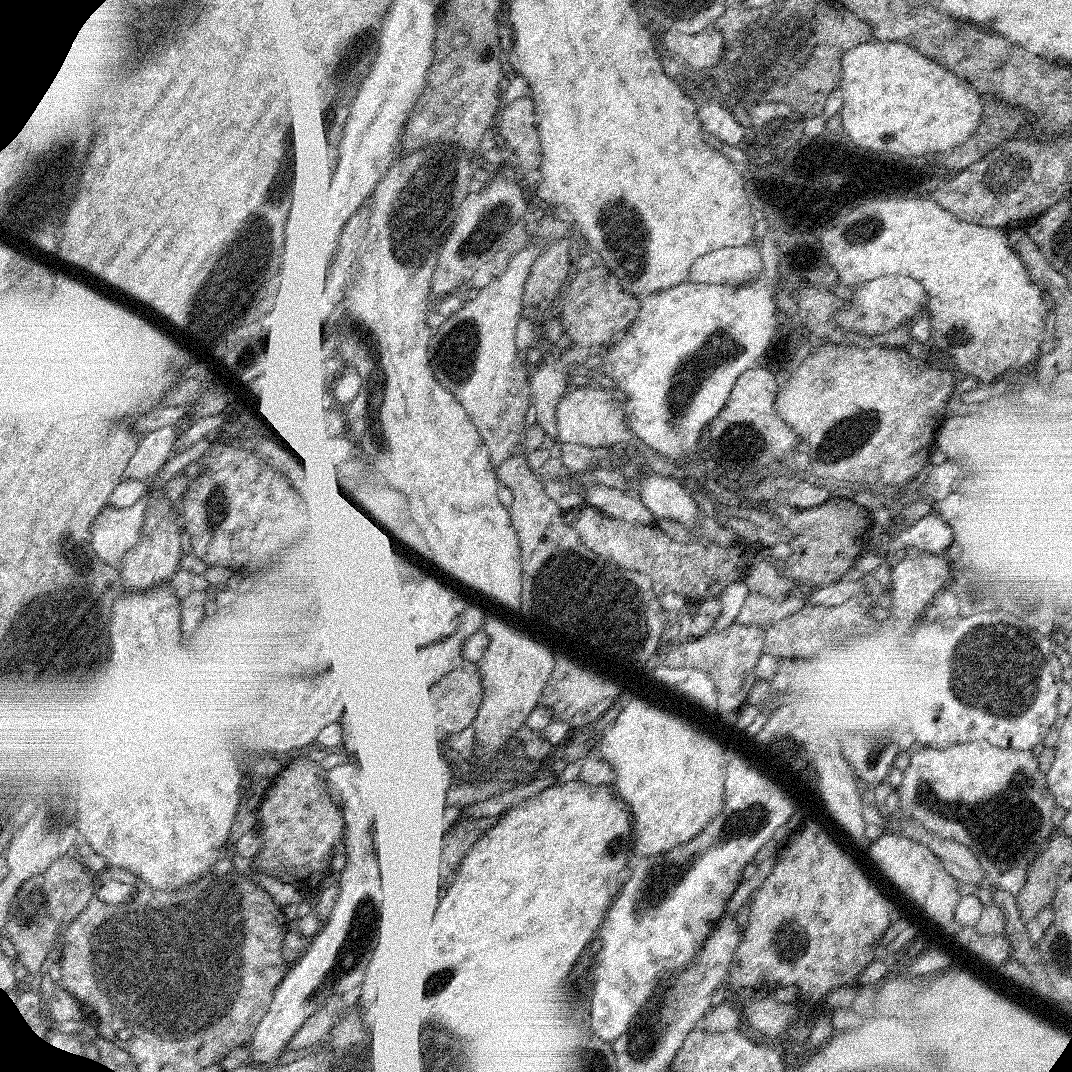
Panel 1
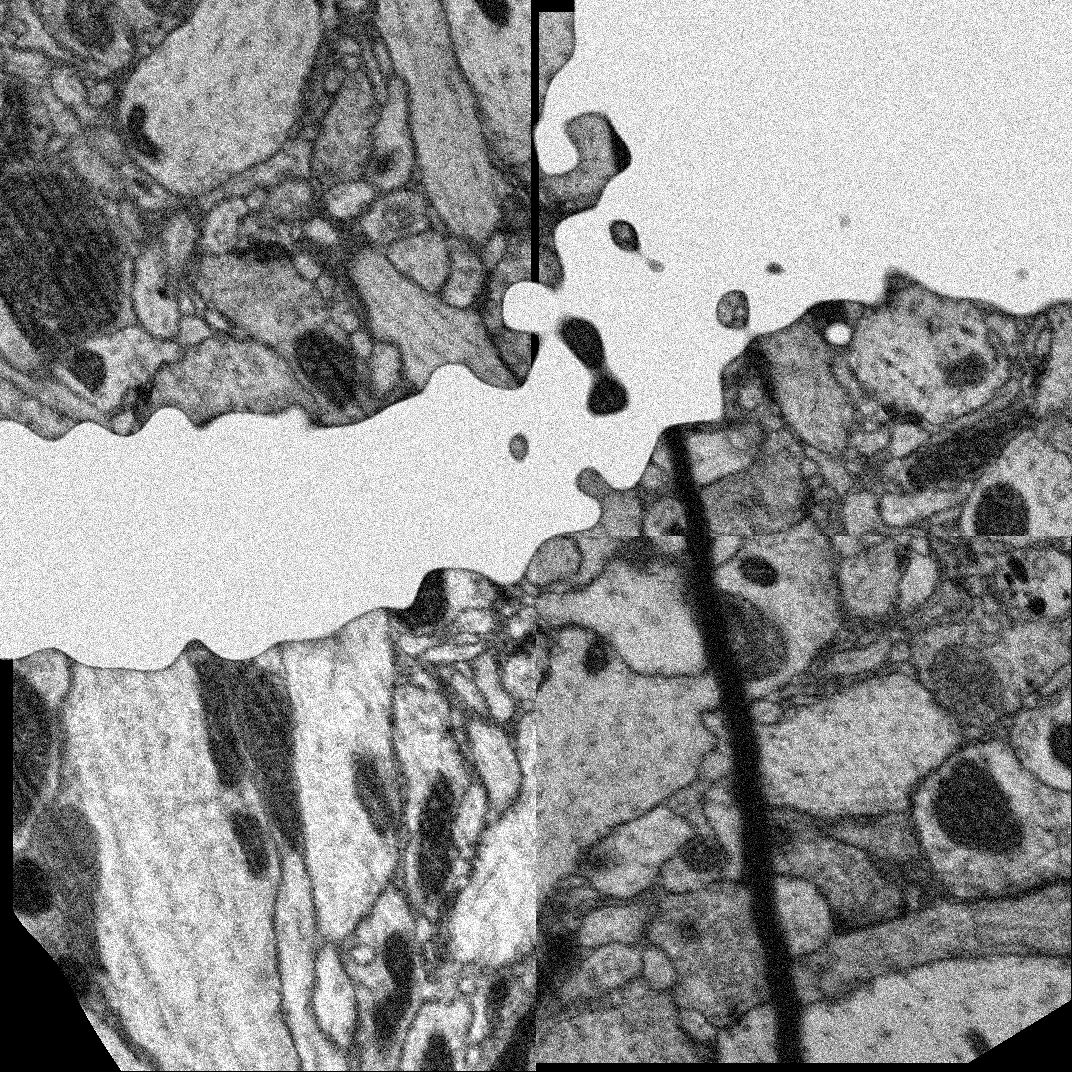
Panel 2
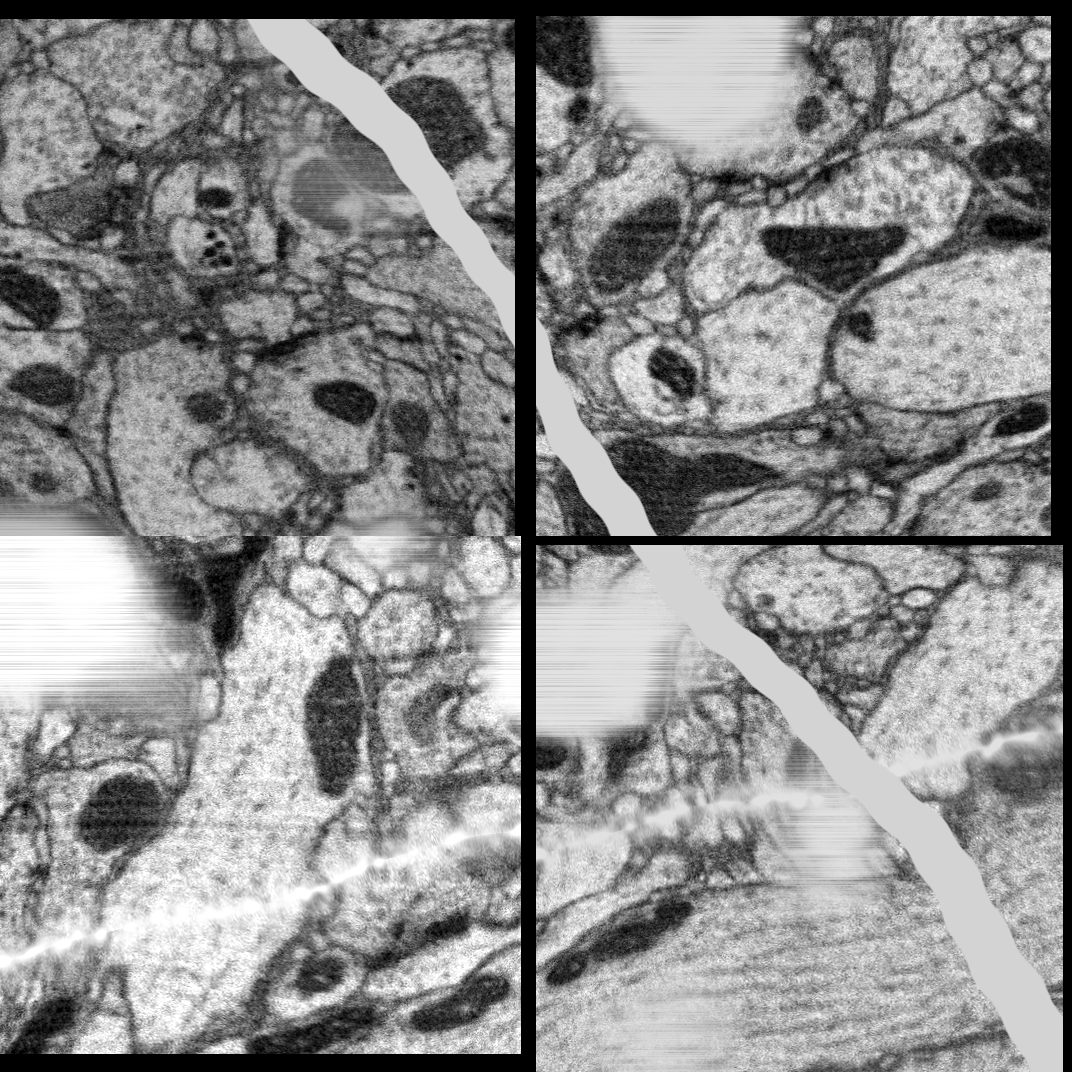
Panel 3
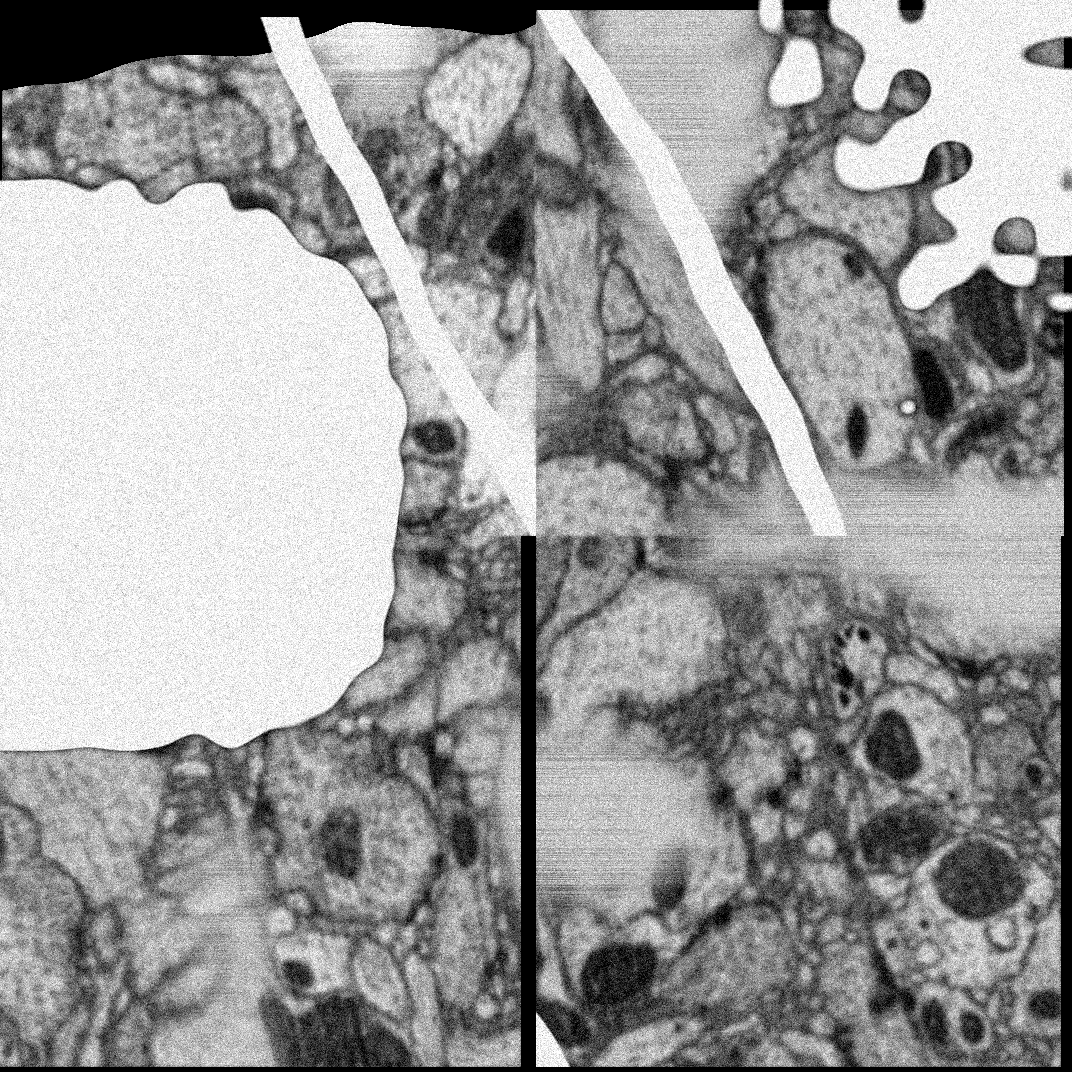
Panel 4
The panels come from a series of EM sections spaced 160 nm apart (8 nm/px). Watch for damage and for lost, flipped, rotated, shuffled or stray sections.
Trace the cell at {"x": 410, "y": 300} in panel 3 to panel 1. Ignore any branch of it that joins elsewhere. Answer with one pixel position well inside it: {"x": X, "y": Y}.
{"x": 930, "y": 534}

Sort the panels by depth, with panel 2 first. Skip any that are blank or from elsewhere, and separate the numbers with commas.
2, 4, 1, 3

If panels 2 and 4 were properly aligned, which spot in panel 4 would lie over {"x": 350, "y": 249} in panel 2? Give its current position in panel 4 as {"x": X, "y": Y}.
{"x": 576, "y": 345}

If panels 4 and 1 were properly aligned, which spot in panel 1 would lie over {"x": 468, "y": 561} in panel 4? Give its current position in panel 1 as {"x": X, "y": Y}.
{"x": 536, "y": 432}

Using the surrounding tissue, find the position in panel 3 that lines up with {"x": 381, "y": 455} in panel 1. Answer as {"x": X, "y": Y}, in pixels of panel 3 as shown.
{"x": 657, "y": 734}

